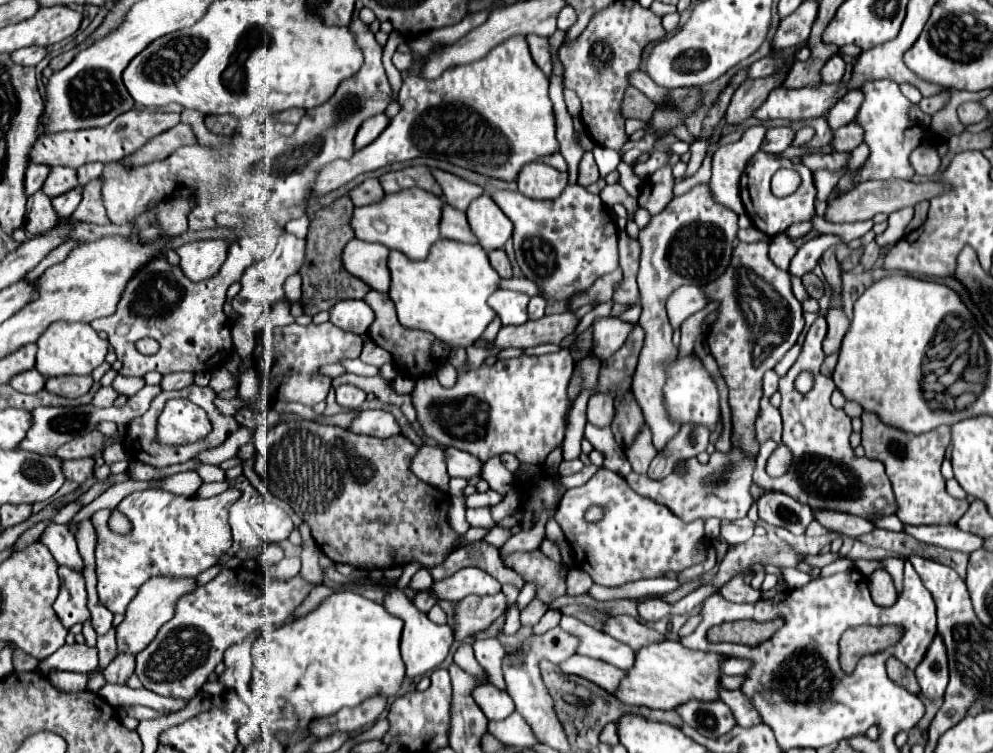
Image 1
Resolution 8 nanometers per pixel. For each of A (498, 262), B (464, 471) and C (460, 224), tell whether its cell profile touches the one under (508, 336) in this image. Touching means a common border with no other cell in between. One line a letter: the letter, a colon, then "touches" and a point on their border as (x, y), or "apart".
A: apart
B: apart
C: apart

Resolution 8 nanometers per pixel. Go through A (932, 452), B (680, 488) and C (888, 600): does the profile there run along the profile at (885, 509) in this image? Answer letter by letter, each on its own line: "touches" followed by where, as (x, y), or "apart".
A: touches (888, 479)
B: touches (753, 469)
C: apart

